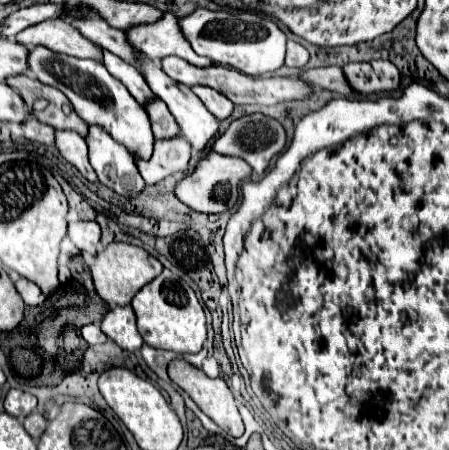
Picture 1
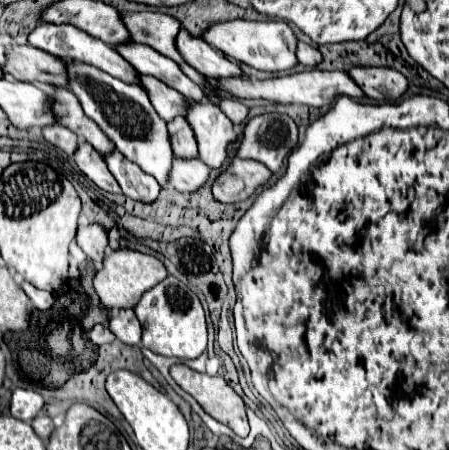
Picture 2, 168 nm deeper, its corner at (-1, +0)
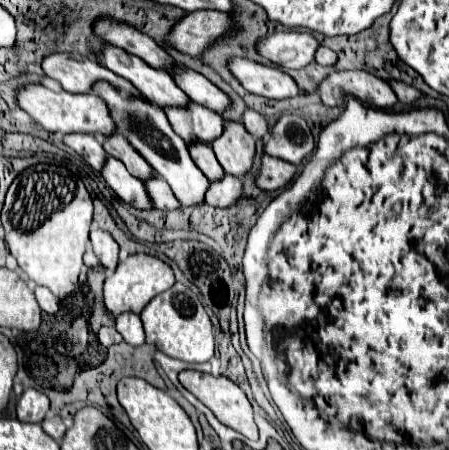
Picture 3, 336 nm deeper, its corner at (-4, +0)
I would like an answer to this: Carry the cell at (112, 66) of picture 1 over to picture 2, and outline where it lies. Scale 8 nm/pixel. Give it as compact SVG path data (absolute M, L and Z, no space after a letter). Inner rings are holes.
M140 76L140 80L142 80L146 94L148 94L148 98L160 118L170 122L176 116L186 116L186 108L190 106L186 96L182 96L180 92L162 84L160 80L156 80L152 76Z

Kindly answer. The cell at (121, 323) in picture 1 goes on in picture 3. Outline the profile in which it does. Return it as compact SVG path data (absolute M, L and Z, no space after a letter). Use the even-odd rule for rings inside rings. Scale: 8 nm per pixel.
M123 312L117 316L117 332L123 336L123 340L131 346L141 346L145 342L145 334L143 334L143 324L139 314L133 312Z

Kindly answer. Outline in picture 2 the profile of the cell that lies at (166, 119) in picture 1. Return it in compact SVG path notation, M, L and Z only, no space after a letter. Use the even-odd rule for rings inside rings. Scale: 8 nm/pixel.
M174 118L168 122L168 132L172 138L172 148L178 158L198 158L198 142L194 140L194 130L190 130L190 124L184 118Z

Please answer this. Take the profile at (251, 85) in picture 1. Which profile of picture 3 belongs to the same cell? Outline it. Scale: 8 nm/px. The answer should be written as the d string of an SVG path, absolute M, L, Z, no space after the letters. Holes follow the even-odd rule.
M333 72L327 78L323 78L323 82L317 86L317 94L325 106L339 106L347 96L355 96L363 104L375 106L375 108L389 108L397 102L389 84L369 72Z

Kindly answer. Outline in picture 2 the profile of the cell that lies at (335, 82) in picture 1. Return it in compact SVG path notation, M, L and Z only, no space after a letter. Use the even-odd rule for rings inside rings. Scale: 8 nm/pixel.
M352 68L350 76L374 100L398 100L408 90L408 80L392 68Z

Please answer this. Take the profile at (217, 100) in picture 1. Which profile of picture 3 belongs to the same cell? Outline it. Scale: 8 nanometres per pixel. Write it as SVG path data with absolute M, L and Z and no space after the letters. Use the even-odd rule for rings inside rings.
M245 110L243 112L243 126L247 132L251 132L255 138L263 138L267 132L269 132L269 126L267 126L267 120L257 114L255 110Z

